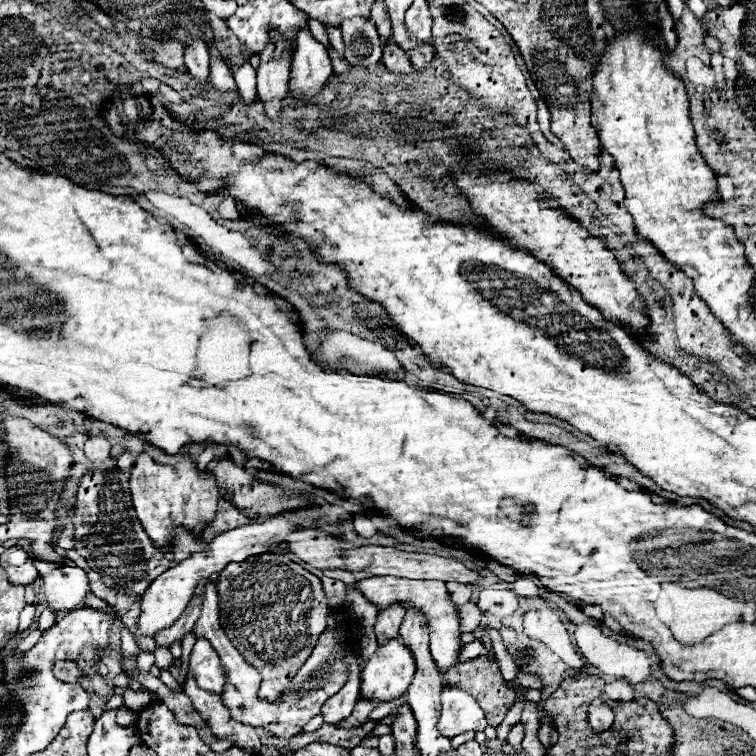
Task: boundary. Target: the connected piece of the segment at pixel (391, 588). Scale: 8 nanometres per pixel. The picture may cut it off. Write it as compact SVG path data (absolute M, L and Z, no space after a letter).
M370 577L370 579L358 581L356 587L378 609L388 607L394 601L400 601L400 603L410 603L410 605L418 607L420 611L424 611L428 625L430 625L430 651L432 651L432 659L434 659L436 667L440 671L446 671L458 663L458 655L462 651L460 617L458 617L458 609L454 605L454 601L450 599L446 583L442 583L442 581L414 581L414 579L398 579L398 577Z

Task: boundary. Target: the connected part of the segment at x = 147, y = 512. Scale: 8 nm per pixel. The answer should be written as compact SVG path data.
M140 453L130 471L130 493L144 531L162 551L168 549L176 525L184 525L194 533L200 533L202 527L214 519L218 501L214 473L198 469L190 455L182 455L176 465L160 465L148 453Z

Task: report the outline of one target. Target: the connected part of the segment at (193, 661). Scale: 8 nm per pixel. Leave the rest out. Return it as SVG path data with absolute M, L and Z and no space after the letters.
M200 637L190 655L190 673L194 675L200 689L222 695L224 691L224 669L220 667L220 659L212 645Z

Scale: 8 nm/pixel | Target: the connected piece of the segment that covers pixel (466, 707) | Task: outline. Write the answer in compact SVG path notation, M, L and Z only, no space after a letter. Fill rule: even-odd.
M442 687L442 713L438 731L444 737L456 737L466 731L484 731L486 717L476 699L456 687Z

